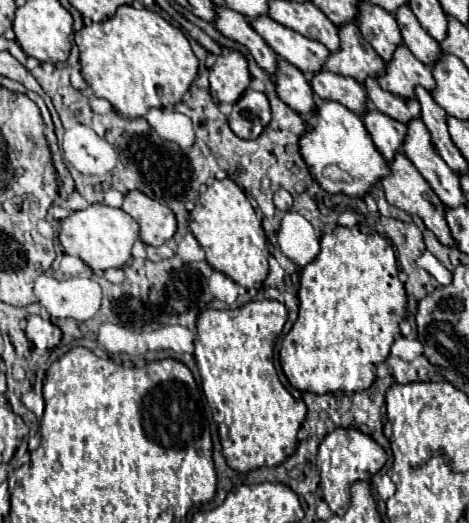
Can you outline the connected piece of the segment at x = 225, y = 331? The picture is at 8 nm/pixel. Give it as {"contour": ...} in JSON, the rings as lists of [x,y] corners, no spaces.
{"contour":[[[263,299],[251,301],[239,309],[207,309],[197,319],[197,339],[195,339],[195,361],[203,381],[203,393],[207,403],[213,403],[213,421],[219,427],[223,455],[227,465],[235,471],[247,473],[259,467],[275,467],[289,459],[297,449],[297,431],[307,415],[303,401],[297,401],[279,381],[273,367],[273,347],[287,321],[287,309],[279,301]]]}

